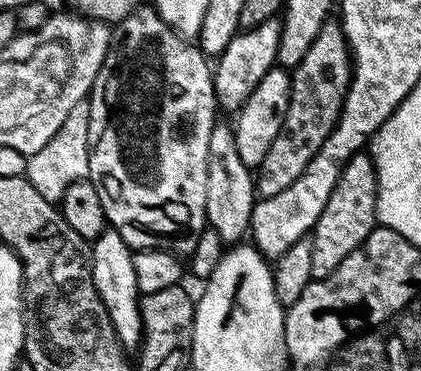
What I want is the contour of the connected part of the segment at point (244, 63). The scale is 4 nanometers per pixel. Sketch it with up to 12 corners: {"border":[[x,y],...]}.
{"border":[[279,18],[236,32],[214,63],[221,112],[277,66]]}

